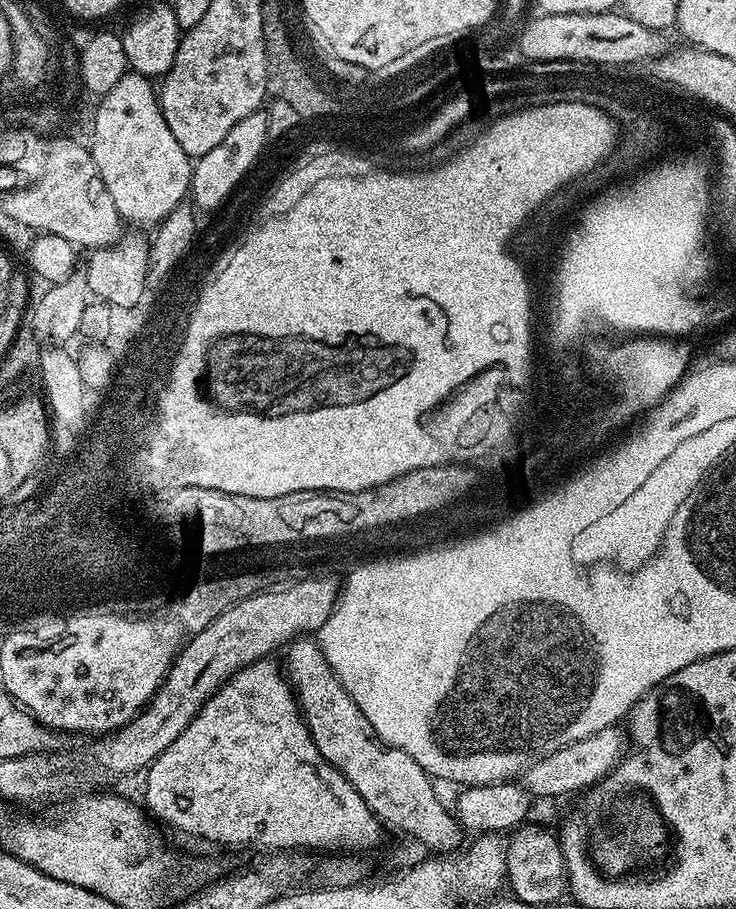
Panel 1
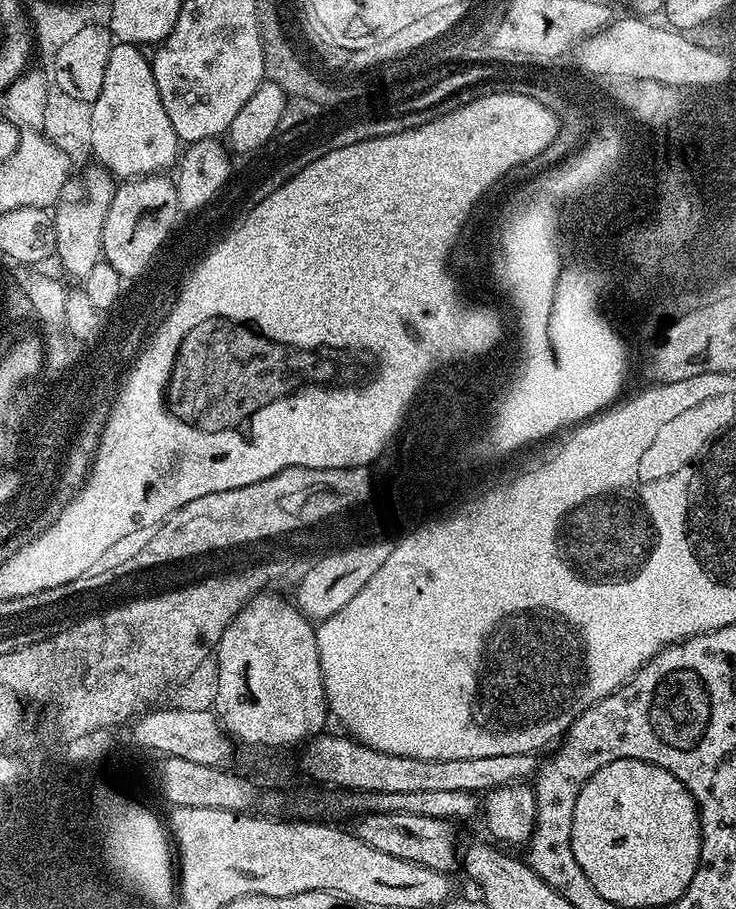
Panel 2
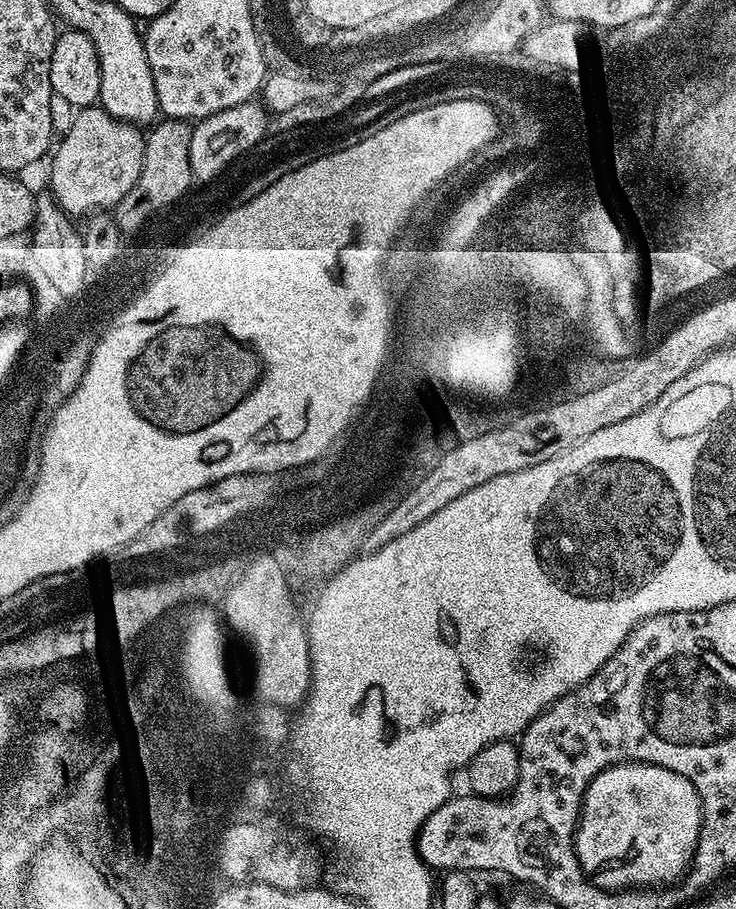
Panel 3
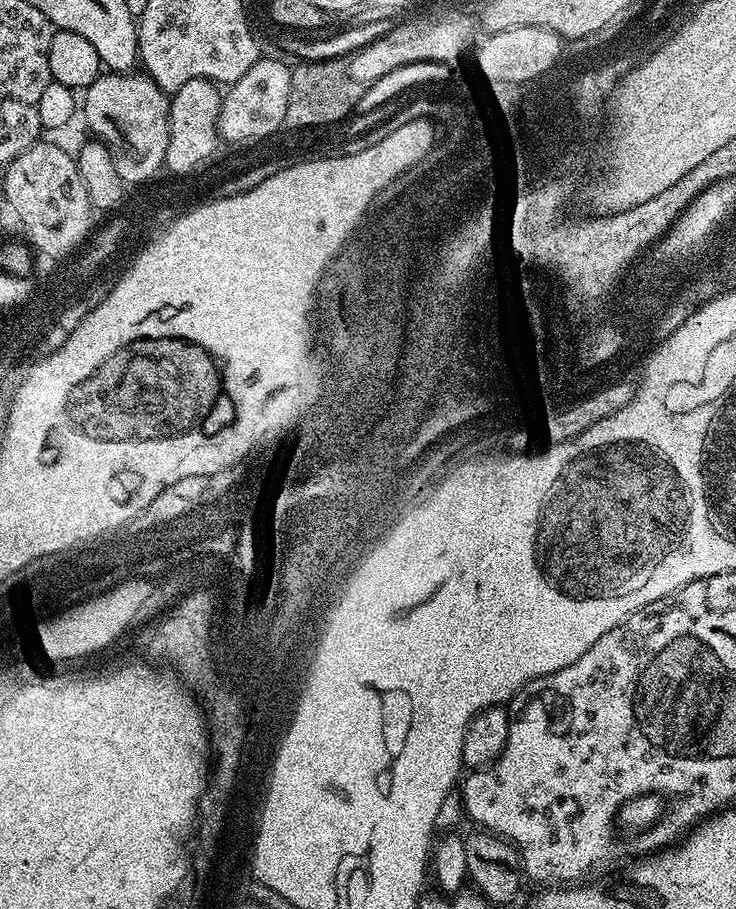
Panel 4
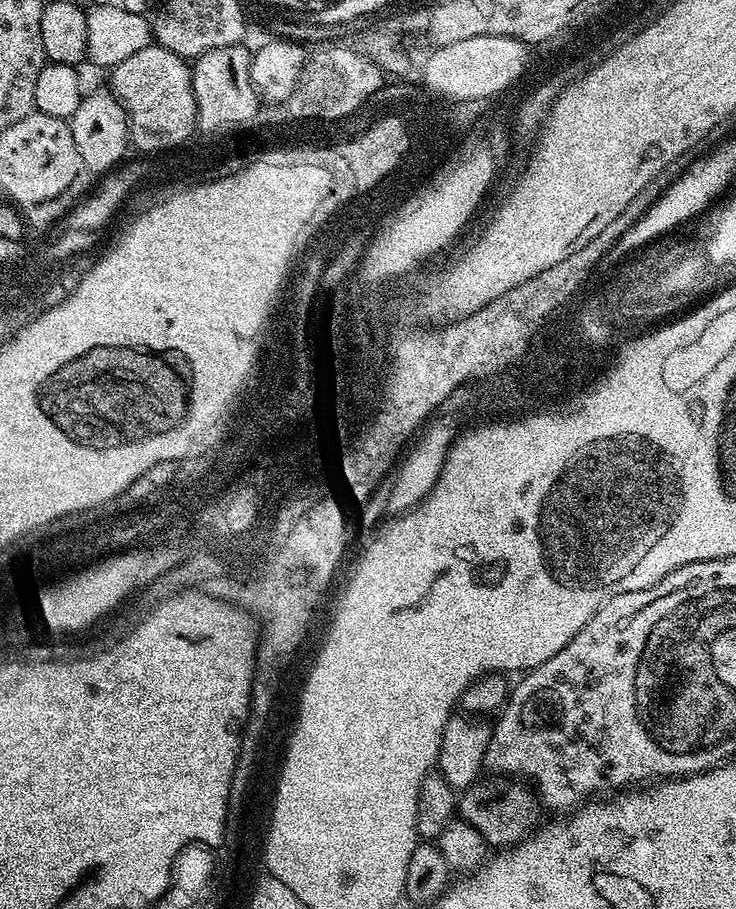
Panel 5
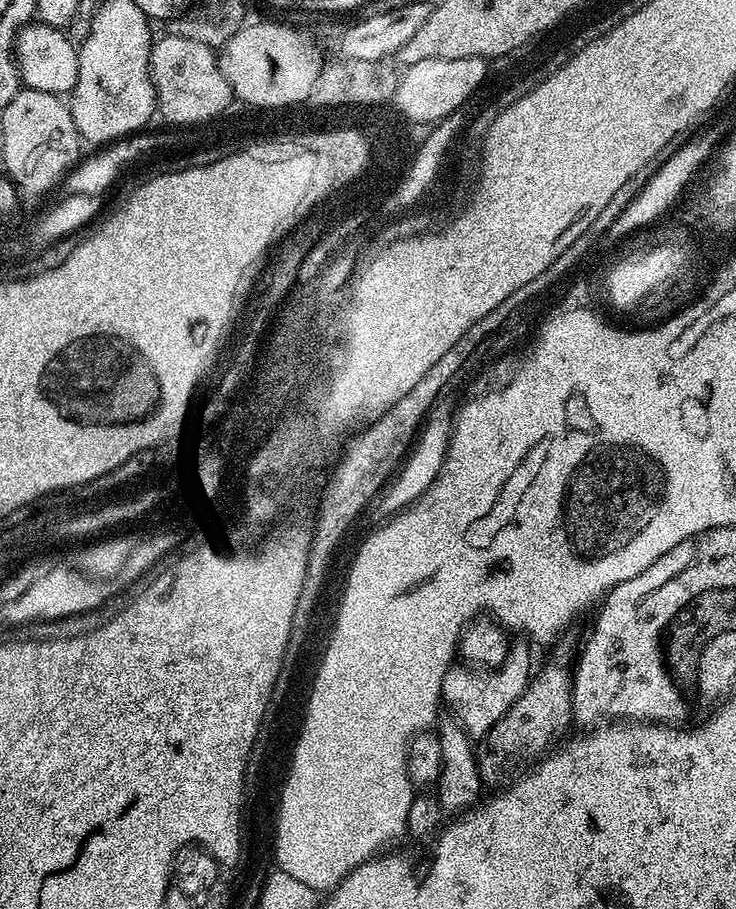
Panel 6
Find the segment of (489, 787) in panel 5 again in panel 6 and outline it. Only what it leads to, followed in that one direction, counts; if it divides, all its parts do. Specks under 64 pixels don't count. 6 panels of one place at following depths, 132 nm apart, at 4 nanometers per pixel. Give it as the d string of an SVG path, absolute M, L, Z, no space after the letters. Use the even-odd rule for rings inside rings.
M564 648L560 652L560 660L568 664L548 664L544 669L537 671L532 679L528 681L528 689L506 710L498 722L488 731L486 743L488 752L496 760L479 761L480 783L492 787L492 790L499 789L509 783L512 771L516 764L527 765L537 758L543 757L553 747L556 732L564 732L568 724L573 723L572 718L572 674L573 669L569 667L574 660L574 652ZM536 756L536 757L535 757ZM533 759L533 760L532 760ZM527 760L532 760L528 761ZM500 784L500 785L499 785Z

